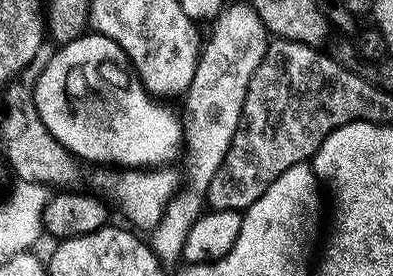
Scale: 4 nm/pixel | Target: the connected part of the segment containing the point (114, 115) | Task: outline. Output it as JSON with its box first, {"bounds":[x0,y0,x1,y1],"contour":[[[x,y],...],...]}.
{"bounds":[33,32,181,168],"contour":[[[88,32],[82,34],[77,40],[72,42],[64,42],[58,47],[59,50],[47,63],[43,66],[43,71],[39,74],[39,79],[33,82],[33,93],[35,95],[35,103],[37,104],[37,112],[41,112],[41,120],[45,120],[45,128],[49,128],[49,132],[53,132],[53,136],[61,143],[66,150],[74,154],[76,159],[87,162],[112,162],[115,168],[155,168],[160,164],[170,163],[171,157],[178,151],[181,146],[181,122],[175,114],[170,110],[170,105],[164,104],[162,101],[156,100],[152,94],[143,86],[135,69],[131,67],[131,62],[127,58],[126,52],[119,47],[111,38],[98,32]]]}

